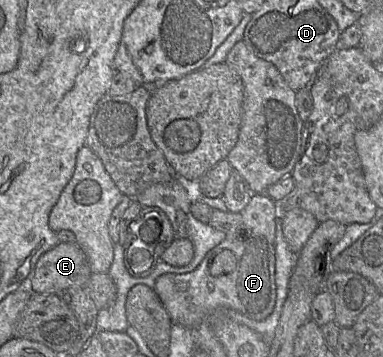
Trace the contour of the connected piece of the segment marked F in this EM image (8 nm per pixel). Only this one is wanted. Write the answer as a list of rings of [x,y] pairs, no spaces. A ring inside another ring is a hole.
[[[266,193],[253,194],[240,213],[240,221],[225,233],[223,241],[206,253],[195,270],[185,274],[166,273],[157,278],[153,289],[173,323],[194,328],[217,308],[233,309],[257,321],[264,320],[272,313],[276,302],[275,223],[276,217],[280,215],[280,212],[277,211],[277,202]],[[223,250],[230,250],[234,253],[235,268],[228,274],[212,276],[209,272],[210,262]]]

